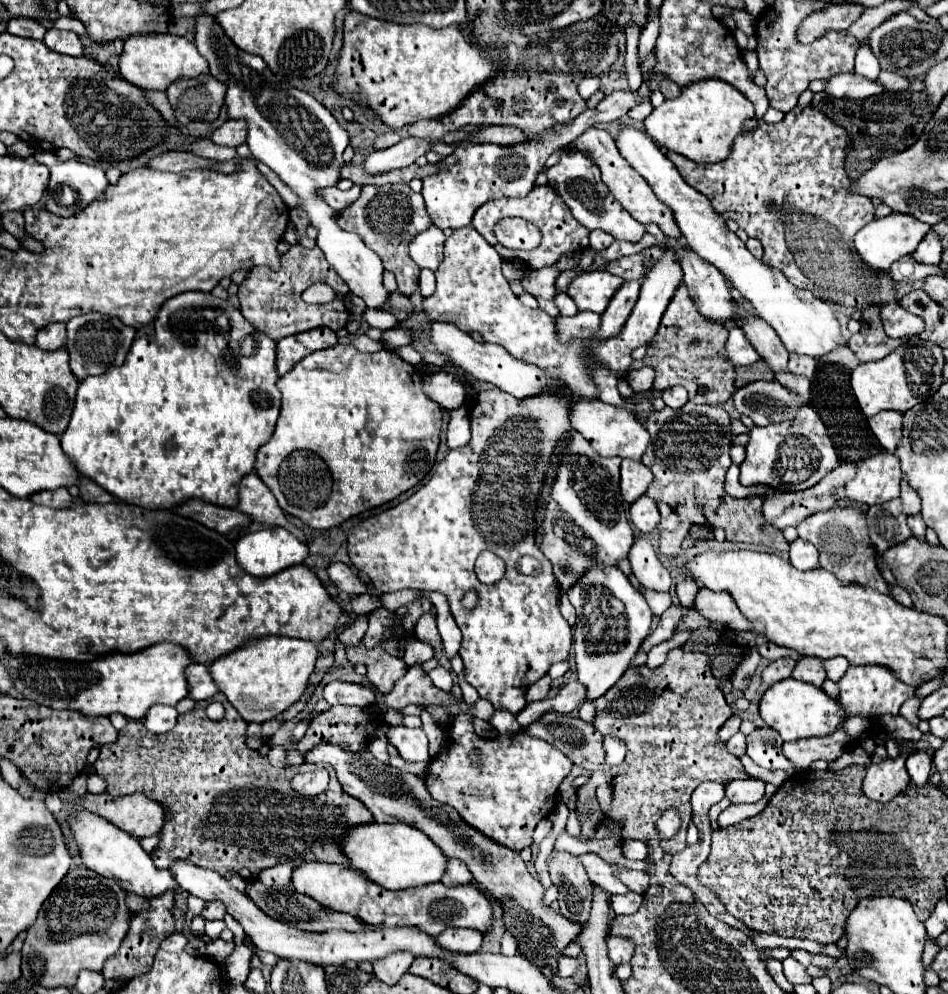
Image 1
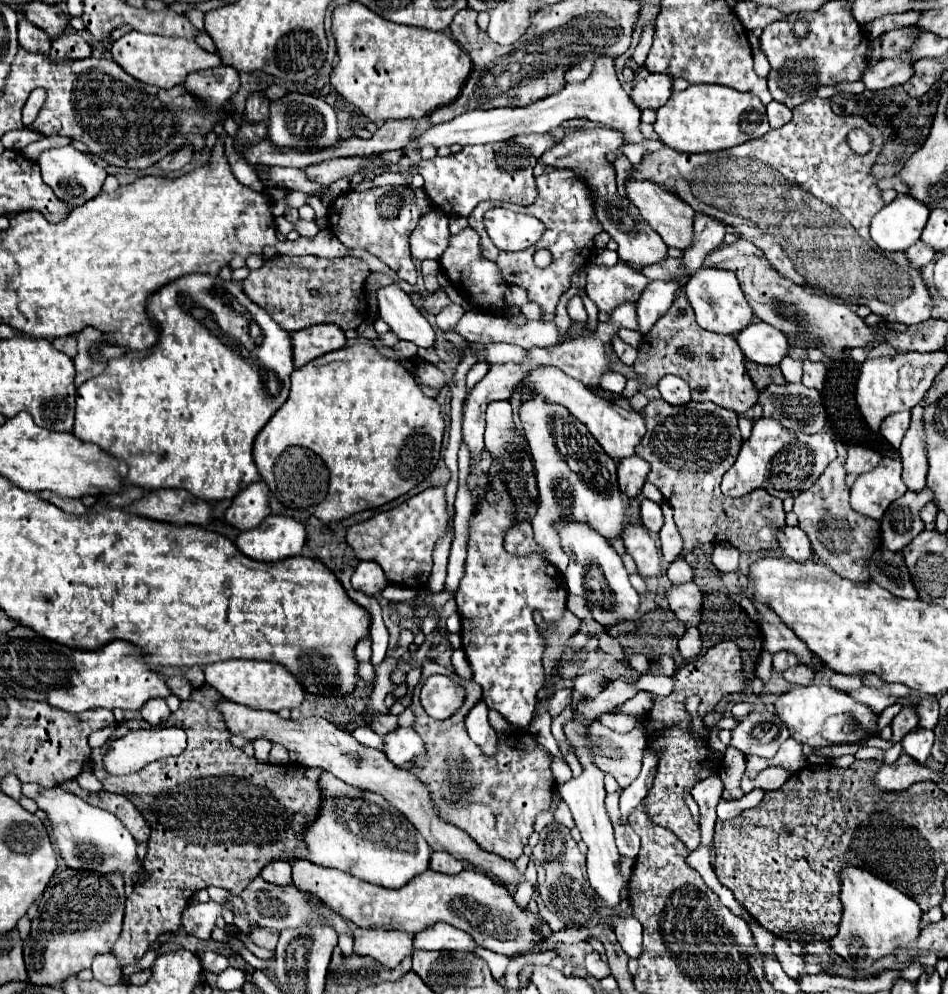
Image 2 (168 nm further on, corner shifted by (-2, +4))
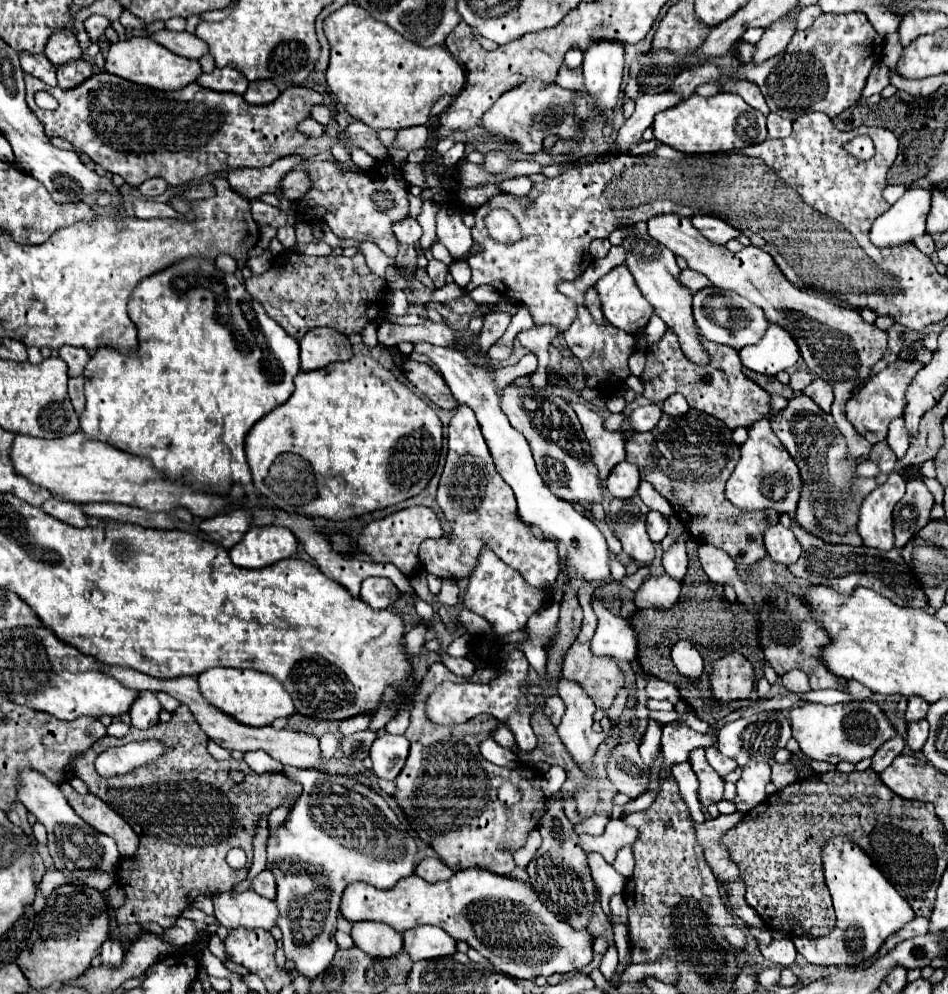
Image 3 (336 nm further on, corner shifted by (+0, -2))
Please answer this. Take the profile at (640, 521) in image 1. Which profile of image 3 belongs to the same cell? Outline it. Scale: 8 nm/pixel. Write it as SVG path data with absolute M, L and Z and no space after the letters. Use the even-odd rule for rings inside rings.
M656 511L648 513L646 527L648 527L648 535L650 535L650 539L654 543L660 543L666 537L666 533L668 533L668 521L664 519L662 513L656 513Z

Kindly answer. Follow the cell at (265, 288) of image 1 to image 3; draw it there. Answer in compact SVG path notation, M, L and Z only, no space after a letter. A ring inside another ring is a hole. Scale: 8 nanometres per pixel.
M288 251L288 263L274 263L266 273L252 275L246 279L246 291L258 299L266 313L282 325L282 329L288 335L294 335L296 339L302 339L310 329L314 327L330 327L342 335L354 335L364 329L364 325L380 315L380 311L386 305L388 285L386 279L374 275L364 255L354 257L342 257L342 255L328 255L328 257L310 257L298 251Z

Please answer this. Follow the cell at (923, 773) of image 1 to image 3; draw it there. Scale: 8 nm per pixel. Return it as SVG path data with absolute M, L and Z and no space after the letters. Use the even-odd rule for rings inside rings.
M926 719L908 723L906 743L910 745L910 749L912 749L912 751L920 751L922 745L924 745L924 739L928 739L928 723L926 723Z

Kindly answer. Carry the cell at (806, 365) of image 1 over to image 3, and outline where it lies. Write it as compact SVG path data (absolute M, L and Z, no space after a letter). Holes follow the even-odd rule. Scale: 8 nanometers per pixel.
M814 379L814 381L804 389L804 395L808 395L810 399L814 399L816 405L818 405L822 411L830 413L830 405L832 405L832 401L834 401L834 393L832 393L832 387L830 387L826 381Z

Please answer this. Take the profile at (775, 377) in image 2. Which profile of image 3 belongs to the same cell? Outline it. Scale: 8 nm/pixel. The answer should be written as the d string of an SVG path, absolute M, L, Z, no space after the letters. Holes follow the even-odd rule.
M744 369L744 375L748 379L752 379L754 383L758 383L764 391L768 391L770 395L782 395L786 399L792 399L794 397L794 391L790 389L790 385L782 385L776 377L768 377L768 375L760 375L760 373L754 373L750 369Z

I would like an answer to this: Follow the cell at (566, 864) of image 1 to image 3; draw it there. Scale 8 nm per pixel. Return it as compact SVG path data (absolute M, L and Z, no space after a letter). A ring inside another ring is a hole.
M554 795L554 801L548 803L546 813L540 819L538 831L542 835L542 847L536 851L534 859L528 865L530 885L536 889L538 897L552 913L566 919L572 927L584 929L590 923L596 893L594 893L594 881L590 875L590 867L586 863L586 853L578 845L574 825L568 821L564 813L562 795Z

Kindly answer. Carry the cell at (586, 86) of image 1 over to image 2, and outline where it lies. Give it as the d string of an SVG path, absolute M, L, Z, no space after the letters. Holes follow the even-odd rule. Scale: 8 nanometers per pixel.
M582 61L582 63L574 65L572 69L568 69L566 81L568 83L582 83L582 81L586 81L590 77L590 73L592 73L592 63L590 61Z

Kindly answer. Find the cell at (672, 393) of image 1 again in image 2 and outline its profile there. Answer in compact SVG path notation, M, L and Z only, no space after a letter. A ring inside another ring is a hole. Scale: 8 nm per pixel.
M666 375L658 381L658 389L664 401L670 405L686 405L690 401L690 389L684 379L676 375Z

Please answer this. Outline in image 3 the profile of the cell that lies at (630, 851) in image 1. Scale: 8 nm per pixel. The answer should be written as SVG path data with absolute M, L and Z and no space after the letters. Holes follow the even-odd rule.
M624 847L620 849L616 861L614 861L614 869L618 873L622 873L626 879L632 877L632 871L634 871L634 855L632 855L632 847Z

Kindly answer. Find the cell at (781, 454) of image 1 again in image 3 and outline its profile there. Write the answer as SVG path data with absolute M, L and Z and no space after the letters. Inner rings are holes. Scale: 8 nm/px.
M762 419L748 431L748 439L740 445L740 453L742 457L726 483L726 497L744 511L774 509L778 513L794 513L800 497L800 473L770 429L768 419Z

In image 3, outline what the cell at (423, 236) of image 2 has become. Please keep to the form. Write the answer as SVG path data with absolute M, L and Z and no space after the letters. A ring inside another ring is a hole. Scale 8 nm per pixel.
M406 217L406 219L402 219L402 221L396 221L396 223L392 225L392 231L394 231L396 239L398 239L400 243L404 243L404 245L414 245L414 247L418 247L418 241L420 241L420 237L422 237L422 227L420 227L418 221L412 219L412 217Z

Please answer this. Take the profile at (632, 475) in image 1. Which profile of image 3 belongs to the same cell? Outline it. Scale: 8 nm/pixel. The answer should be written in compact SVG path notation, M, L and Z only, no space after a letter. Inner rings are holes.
M622 461L618 463L608 479L606 479L606 487L608 491L614 495L614 497L620 497L620 499L628 499L636 493L638 489L638 483L640 483L640 471L634 463L630 461Z

